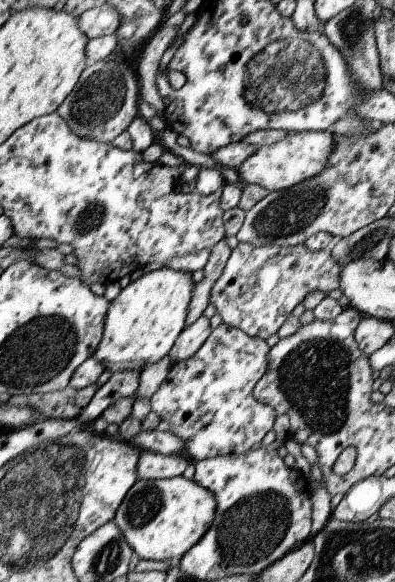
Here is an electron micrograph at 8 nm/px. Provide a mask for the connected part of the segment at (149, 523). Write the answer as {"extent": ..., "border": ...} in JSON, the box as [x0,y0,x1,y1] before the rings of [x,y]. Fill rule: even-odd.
{"extent":[113,476,216,564],"border":[[[184,476],[170,479],[139,479],[122,499],[113,522],[140,559],[177,564],[210,529],[216,515],[214,493]]]}

